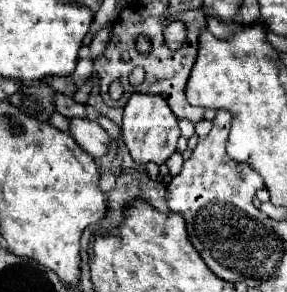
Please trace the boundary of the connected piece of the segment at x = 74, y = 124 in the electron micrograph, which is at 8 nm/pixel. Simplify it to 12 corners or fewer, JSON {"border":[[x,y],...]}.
{"border":[[73,118],[69,134],[93,158],[111,136],[97,122]]}

